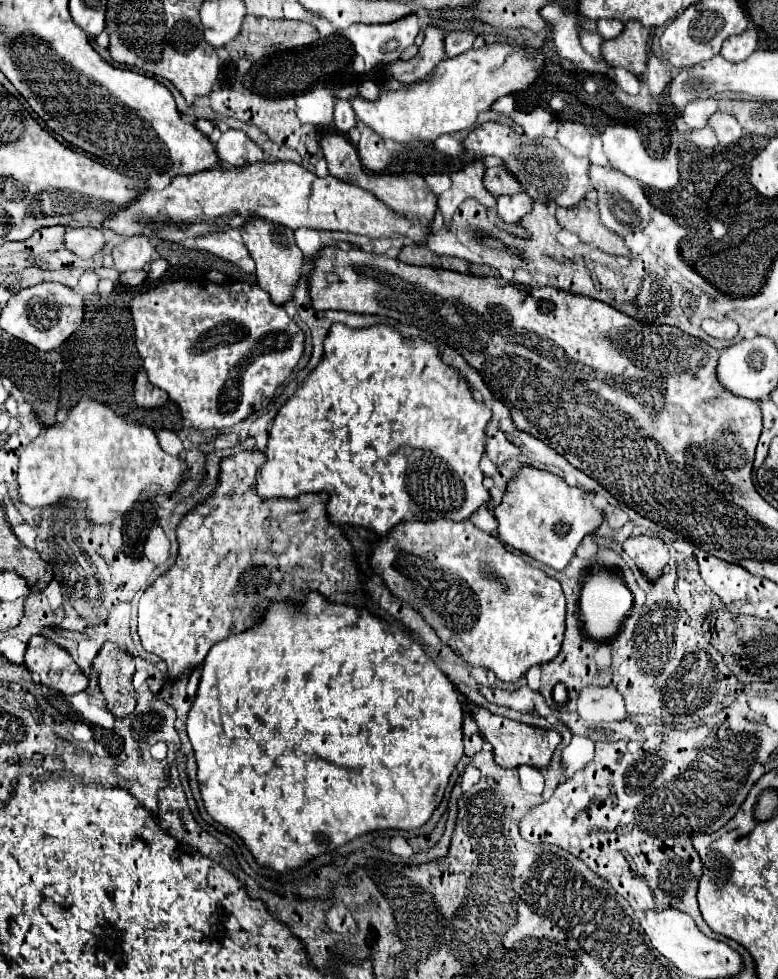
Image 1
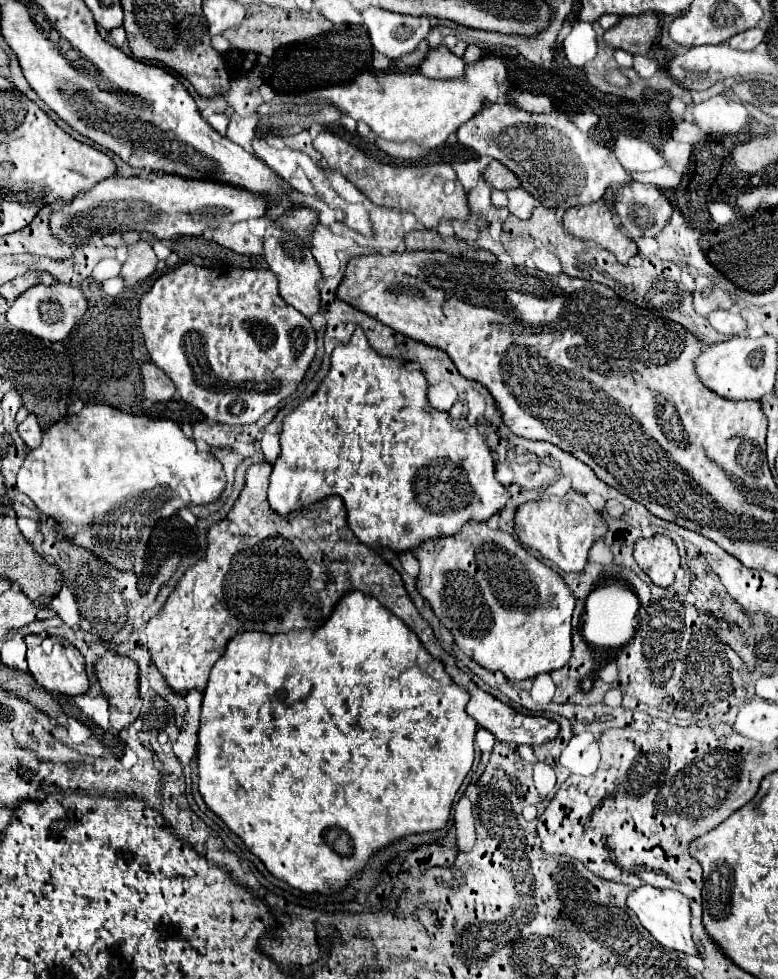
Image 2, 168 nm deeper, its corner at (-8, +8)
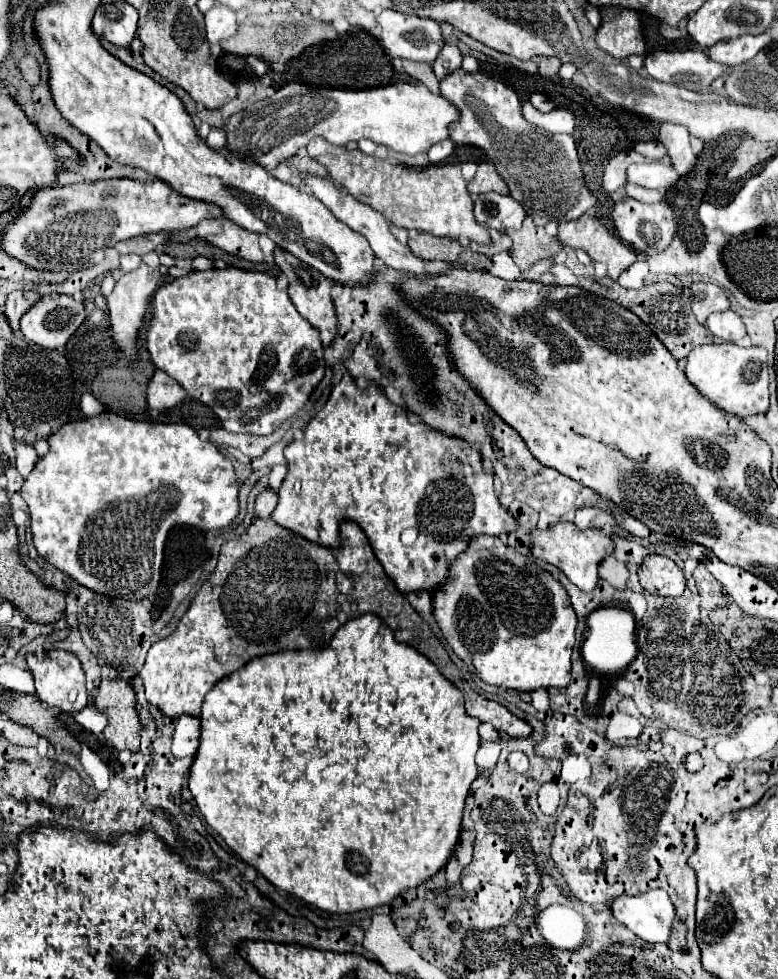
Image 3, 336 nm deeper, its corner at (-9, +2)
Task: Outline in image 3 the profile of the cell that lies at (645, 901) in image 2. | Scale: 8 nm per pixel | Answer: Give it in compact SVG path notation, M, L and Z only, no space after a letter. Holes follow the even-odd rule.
M655 888L637 896L619 896L611 904L617 922L649 944L667 944L677 918L675 906L665 890Z

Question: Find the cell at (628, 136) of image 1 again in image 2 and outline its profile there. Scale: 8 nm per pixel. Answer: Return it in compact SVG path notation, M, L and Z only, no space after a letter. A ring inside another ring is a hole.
M618 136L614 154L628 172L644 172L665 166L665 159L648 142L633 136Z

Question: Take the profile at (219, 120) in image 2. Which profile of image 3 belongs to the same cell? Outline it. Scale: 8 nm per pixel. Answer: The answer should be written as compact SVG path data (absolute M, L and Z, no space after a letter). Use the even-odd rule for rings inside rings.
M211 128L207 140L209 140L209 146L215 146L219 150L219 148L223 148L227 144L227 134L225 134L223 128Z

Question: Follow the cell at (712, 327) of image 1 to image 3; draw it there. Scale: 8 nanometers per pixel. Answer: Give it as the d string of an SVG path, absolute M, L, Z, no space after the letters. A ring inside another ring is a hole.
M733 310L711 314L707 318L707 328L725 342L737 342L745 336L745 324Z

